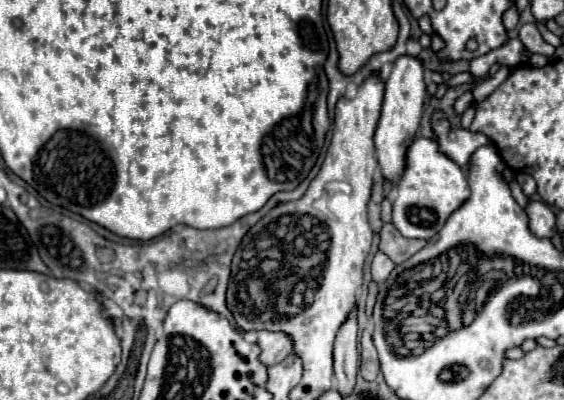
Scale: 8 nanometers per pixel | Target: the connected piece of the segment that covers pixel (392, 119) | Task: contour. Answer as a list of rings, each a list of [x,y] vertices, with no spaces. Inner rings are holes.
[[[401,56],[393,62],[393,70],[385,82],[385,98],[383,98],[383,110],[381,118],[375,130],[375,150],[377,160],[381,166],[383,176],[389,182],[397,182],[405,168],[405,150],[413,142],[421,114],[423,114],[423,102],[425,102],[425,80],[423,80],[423,62],[417,56]]]

